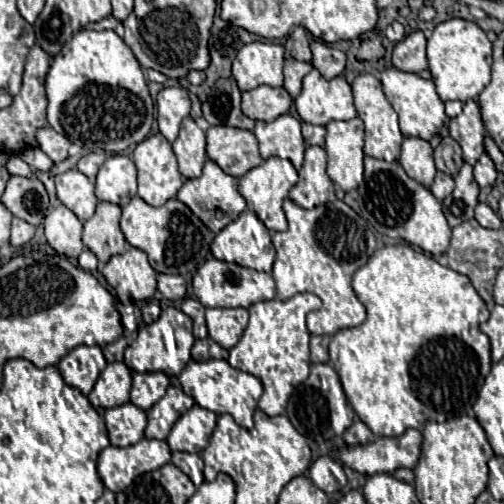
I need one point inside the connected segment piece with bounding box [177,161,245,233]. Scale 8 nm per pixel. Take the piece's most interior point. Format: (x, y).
(213, 197)

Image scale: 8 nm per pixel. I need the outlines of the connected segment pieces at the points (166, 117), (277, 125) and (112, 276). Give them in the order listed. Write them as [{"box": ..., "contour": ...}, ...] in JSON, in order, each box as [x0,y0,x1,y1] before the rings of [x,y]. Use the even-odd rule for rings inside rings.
[{"box":[157,87,191,143],"contour":[[[165,87],[157,95],[157,123],[161,135],[173,143],[177,139],[183,117],[191,111],[191,101],[185,89],[181,87]]]},{"box":[255,115,305,169],"contour":[[[281,115],[275,121],[257,121],[255,137],[259,141],[261,157],[281,157],[289,159],[295,169],[301,169],[305,141],[301,135],[301,123],[291,115]]]},{"box":[101,247,157,303],"contour":[[[129,247],[123,255],[115,255],[101,273],[121,303],[145,301],[157,291],[157,273],[149,265],[147,255],[135,247]]]}]

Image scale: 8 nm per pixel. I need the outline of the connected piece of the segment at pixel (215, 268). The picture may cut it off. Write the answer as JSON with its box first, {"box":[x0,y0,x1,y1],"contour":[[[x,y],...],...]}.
{"box":[193,259,275,307],"contour":[[[217,259],[205,261],[193,277],[193,291],[203,307],[249,307],[257,301],[275,297],[275,281],[269,273],[253,271],[237,263],[225,263]]]}

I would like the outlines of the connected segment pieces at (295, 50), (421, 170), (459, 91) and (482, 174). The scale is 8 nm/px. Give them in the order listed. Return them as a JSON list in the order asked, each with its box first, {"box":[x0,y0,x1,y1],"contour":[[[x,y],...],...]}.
[{"box":[285,27,311,63],"contour":[[[295,27],[285,43],[285,59],[297,59],[297,61],[311,63],[309,41],[311,41],[309,33],[303,27]]]},{"box":[399,137,437,187],"contour":[[[407,137],[401,147],[399,163],[411,179],[421,183],[423,187],[431,187],[437,169],[433,163],[433,149],[427,141]]]},{"box":[427,19,491,101],"contour":[[[449,19],[439,23],[427,39],[427,61],[441,101],[475,99],[491,79],[491,41],[477,23]]]},{"box":[473,155,497,187],"contour":[[[481,155],[477,159],[477,163],[473,165],[473,177],[475,181],[479,183],[479,187],[487,187],[487,185],[493,185],[495,179],[497,179],[497,169],[493,167],[493,161],[489,159],[489,155]]]}]

